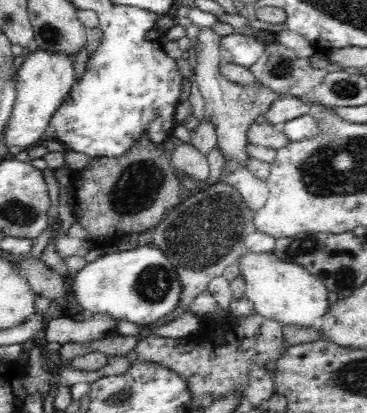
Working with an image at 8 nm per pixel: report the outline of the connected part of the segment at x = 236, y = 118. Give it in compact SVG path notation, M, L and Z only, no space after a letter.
M202 27L199 34L193 39L193 45L196 52L196 71L195 71L195 84L199 87L201 95L204 98L204 114L207 119L211 119L215 123L215 133L217 133L217 147L219 151L225 155L225 161L237 161L241 165L247 162L247 146L248 136L247 131L251 123L258 115L265 115L270 104L277 100L280 96L279 93L274 92L260 84L255 87L241 86L227 80L219 70L221 61L220 56L220 40L222 39L219 34L211 27Z

